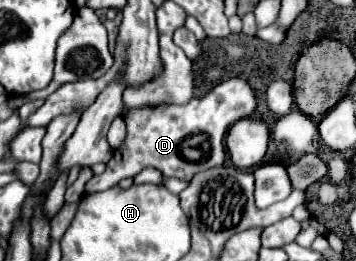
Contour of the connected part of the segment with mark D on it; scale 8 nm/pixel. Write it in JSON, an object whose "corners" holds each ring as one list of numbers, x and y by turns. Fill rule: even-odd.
{"corners":[[229,78,217,84,207,96,193,98,189,104,161,104,155,108,139,108,123,112,127,122,125,144,113,152,107,170,101,176,93,176,85,192,97,192,111,188,121,178,133,178,143,168,155,168,165,172,165,176,177,176,181,180,191,180,195,174,209,168,221,166,225,160,225,134,227,128,241,116,255,114,255,94,245,80],[241,98,241,100,233,100]]}

